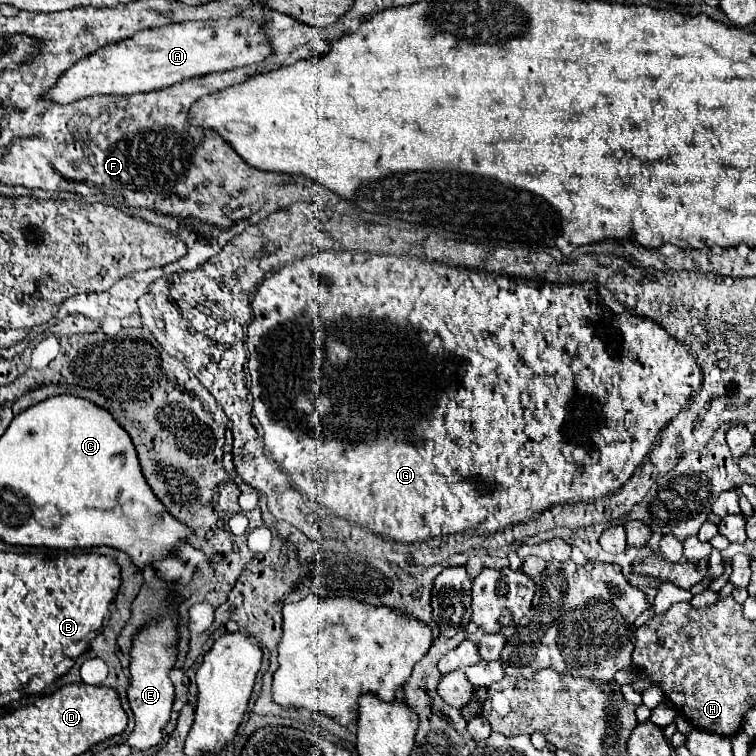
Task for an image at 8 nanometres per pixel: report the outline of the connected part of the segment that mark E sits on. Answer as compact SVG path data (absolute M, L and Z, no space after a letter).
M175 606L169 608L169 614L159 624L149 626L143 634L139 634L133 642L131 650L131 684L127 690L127 700L135 716L135 730L127 738L127 746L131 750L149 750L159 744L163 738L163 728L169 722L171 706L173 706L173 684L169 680L169 672L175 662L175 638L177 638L177 612Z

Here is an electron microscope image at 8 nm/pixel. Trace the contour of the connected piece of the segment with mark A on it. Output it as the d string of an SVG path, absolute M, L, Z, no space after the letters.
M221 18L149 28L125 40L107 44L75 62L43 94L43 100L65 106L89 96L131 96L139 92L153 92L187 78L205 76L211 72L225 72L261 62L269 52L271 50L265 42L259 20Z

